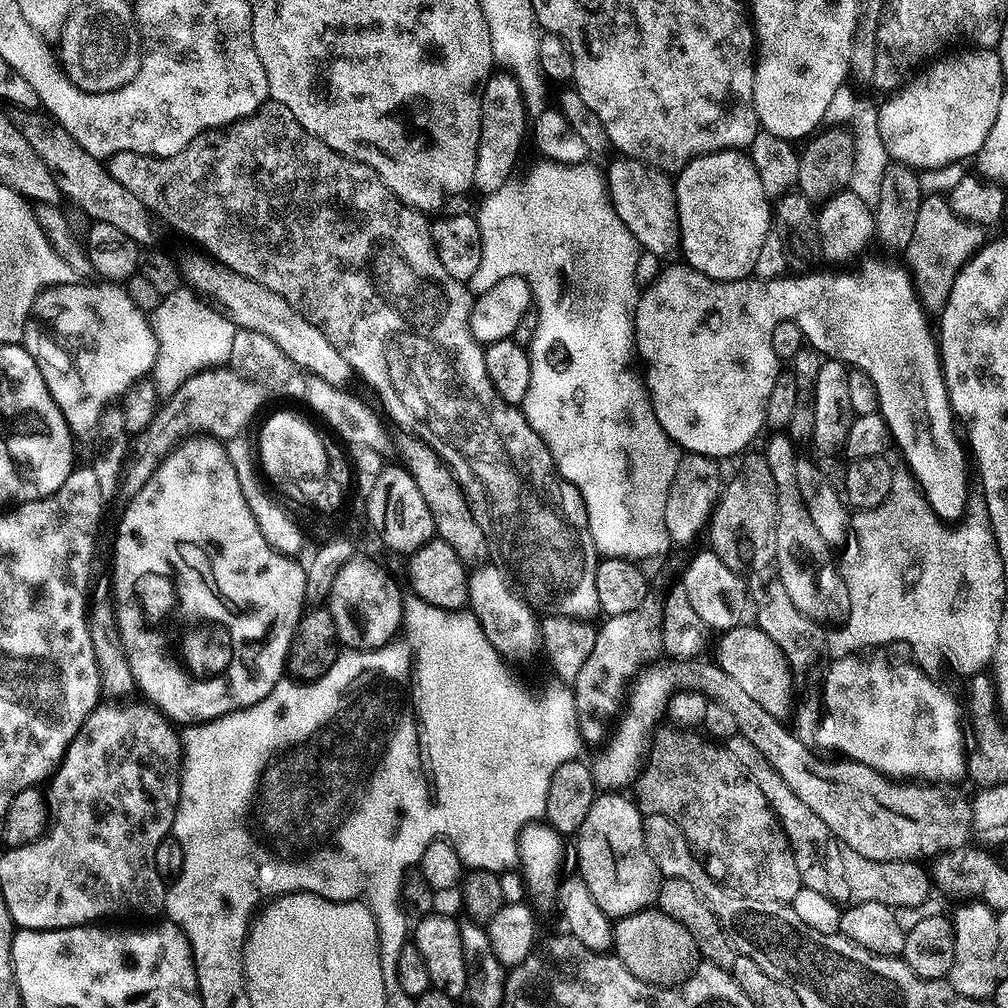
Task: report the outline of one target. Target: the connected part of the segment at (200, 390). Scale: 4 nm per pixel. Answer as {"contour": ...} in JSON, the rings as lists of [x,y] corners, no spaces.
{"contour":[[[227,367],[206,368],[195,372],[173,396],[167,397],[157,407],[149,424],[135,433],[130,440],[130,451],[120,477],[118,496],[127,502],[146,486],[146,482],[156,473],[156,468],[168,456],[168,453],[189,434],[207,434],[221,442],[227,442],[241,435],[244,427],[252,420],[252,415],[260,408],[260,396],[257,385],[237,376]]]}

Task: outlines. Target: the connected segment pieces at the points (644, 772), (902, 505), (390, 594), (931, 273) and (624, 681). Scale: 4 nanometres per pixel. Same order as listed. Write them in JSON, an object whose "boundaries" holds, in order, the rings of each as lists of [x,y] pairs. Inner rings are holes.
{"boundaries":[[[[661,727],[653,735],[640,775],[634,781],[637,808],[649,816],[662,814],[670,818],[670,822],[677,824],[692,845],[693,852],[704,861],[704,869],[710,874],[710,878],[723,884],[725,888],[759,900],[777,900],[783,904],[791,902],[794,894],[798,894],[802,887],[798,866],[794,862],[790,842],[762,790],[758,790],[746,770],[738,766],[738,758],[734,758],[734,754],[730,754],[723,743],[713,742],[692,730],[667,727]]],[[[900,466],[893,471],[890,494],[886,494],[886,498],[877,508],[865,508],[857,511],[851,517],[850,532],[854,540],[856,536],[856,548],[860,553],[856,556],[856,565],[844,576],[844,589],[848,592],[847,603],[850,605],[850,611],[846,616],[848,625],[845,626],[844,632],[848,635],[849,642],[852,644],[888,644],[891,640],[901,640],[902,643],[909,644],[912,647],[913,657],[911,656],[911,659],[924,672],[936,674],[944,656],[948,656],[949,662],[958,671],[965,672],[965,677],[971,678],[983,673],[992,662],[992,651],[998,642],[998,626],[1002,618],[1002,606],[1006,603],[1006,596],[1004,596],[1006,570],[1002,566],[1002,558],[998,554],[998,546],[992,528],[988,525],[988,509],[984,507],[983,499],[973,499],[966,515],[959,522],[953,524],[945,522],[928,505],[928,500],[921,492],[920,485],[916,483],[915,477],[912,476],[908,468]]],[[[360,554],[353,555],[351,560],[338,570],[334,578],[334,586],[330,590],[326,607],[330,615],[334,618],[336,634],[341,645],[352,650],[363,650],[365,648],[380,648],[388,644],[399,633],[404,622],[404,598],[405,593],[400,592],[396,585],[396,580],[380,564],[375,564],[372,560]]],[[[925,195],[921,199],[913,234],[906,247],[906,271],[916,289],[916,299],[929,313],[939,313],[944,307],[961,266],[985,243],[984,232],[981,225],[953,214],[943,195]]],[[[649,598],[642,602],[642,606],[637,606],[627,614],[607,617],[603,621],[605,624],[601,623],[597,627],[594,650],[590,650],[582,670],[578,670],[578,678],[570,684],[576,703],[576,714],[583,721],[582,732],[585,737],[592,736],[599,730],[600,724],[596,720],[604,720],[612,711],[617,711],[633,673],[642,665],[659,657],[656,655],[661,655],[664,646],[663,613],[663,599]]]]}

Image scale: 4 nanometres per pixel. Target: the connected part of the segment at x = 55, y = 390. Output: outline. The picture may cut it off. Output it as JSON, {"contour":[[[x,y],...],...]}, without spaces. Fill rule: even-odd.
{"contour":[[[92,282],[56,284],[52,288],[45,288],[44,291],[39,292],[36,295],[36,301],[32,304],[32,311],[28,321],[24,323],[24,339],[22,341],[24,349],[32,355],[34,362],[38,362],[38,370],[42,370],[42,378],[46,382],[46,390],[52,395],[54,402],[62,410],[62,414],[68,423],[68,428],[77,437],[84,435],[87,437],[96,427],[96,423],[99,422],[99,416],[105,405],[123,397],[127,389],[137,380],[147,377],[151,373],[153,365],[156,364],[156,339],[152,334],[149,317],[142,310],[138,310],[138,306],[134,306],[134,302],[130,302],[127,287],[121,286],[116,282],[88,283]]]}

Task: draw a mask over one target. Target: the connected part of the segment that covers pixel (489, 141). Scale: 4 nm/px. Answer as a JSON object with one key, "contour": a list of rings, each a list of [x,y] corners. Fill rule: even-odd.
{"contour":[[[500,70],[495,74],[488,77],[484,81],[480,91],[480,133],[478,134],[478,154],[476,155],[476,161],[474,162],[474,178],[472,179],[475,191],[480,191],[480,194],[487,194],[490,192],[497,192],[503,184],[507,184],[509,180],[513,179],[514,173],[512,172],[516,168],[516,159],[520,156],[520,147],[524,144],[524,131],[529,131],[530,128],[530,113],[527,108],[524,107],[524,95],[522,94],[520,87],[518,86],[516,79],[511,74]]]}

